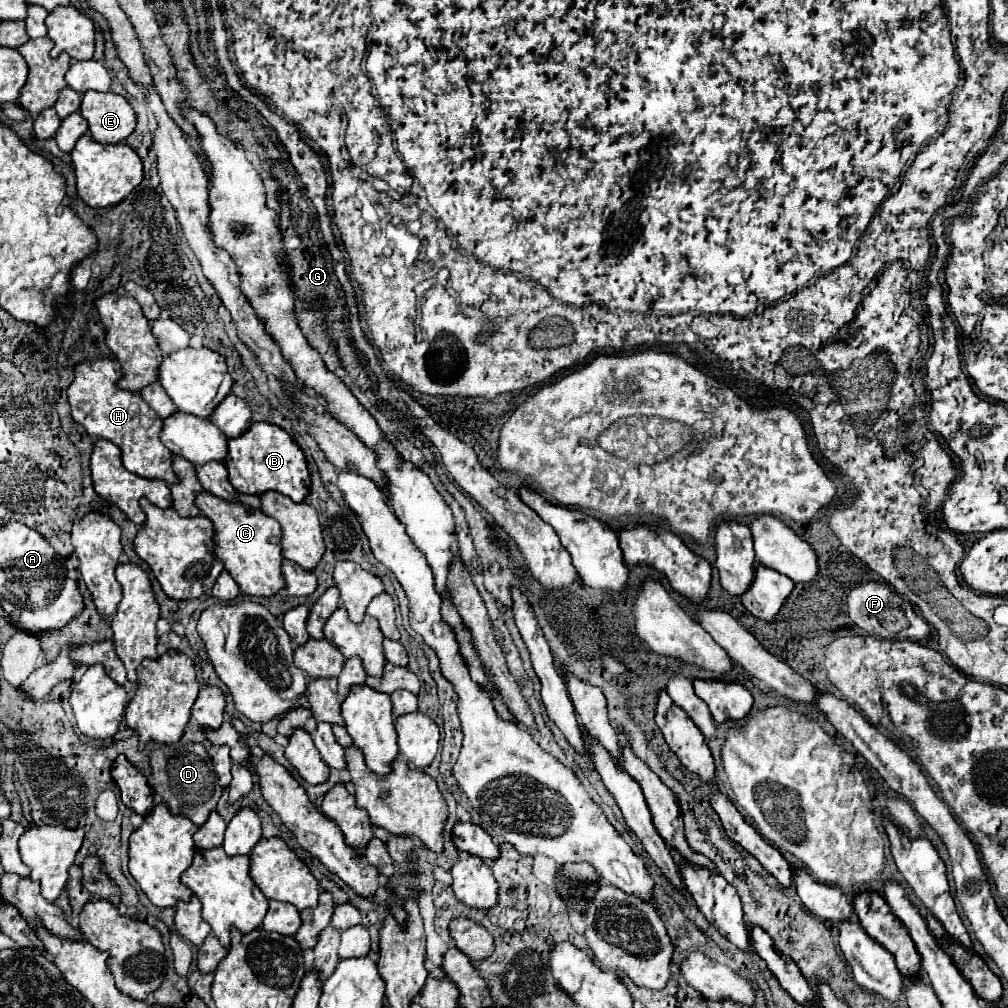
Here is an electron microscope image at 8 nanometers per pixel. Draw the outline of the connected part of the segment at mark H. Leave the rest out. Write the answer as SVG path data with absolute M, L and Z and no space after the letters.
M94 358L84 360L74 366L74 382L68 386L66 396L72 408L72 418L84 430L96 438L106 438L114 442L122 450L122 464L126 470L150 478L150 480L164 480L168 484L176 482L176 474L172 472L170 458L172 454L158 442L158 430L162 428L160 418L154 416L154 424L150 428L144 428L140 424L140 418L150 414L148 404L142 400L142 396L136 392L120 390L116 386L116 380L122 376L122 368L114 358Z

